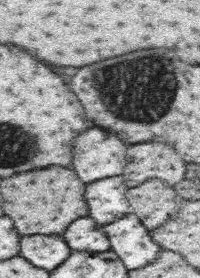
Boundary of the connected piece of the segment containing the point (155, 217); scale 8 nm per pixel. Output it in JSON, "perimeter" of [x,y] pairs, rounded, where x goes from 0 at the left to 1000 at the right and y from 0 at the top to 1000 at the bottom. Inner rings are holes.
{"perimeter":[[[790,647],[720,655],[630,691],[660,763],[710,791],[740,827],[800,820],[880,755],[880,691]]]}

